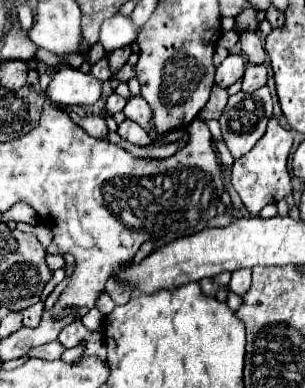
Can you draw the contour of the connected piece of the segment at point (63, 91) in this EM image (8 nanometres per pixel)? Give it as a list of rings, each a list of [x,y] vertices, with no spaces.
[[[61,68],[55,72],[47,86],[47,100],[61,106],[91,106],[101,96],[101,84],[91,74],[83,74],[77,68]]]

